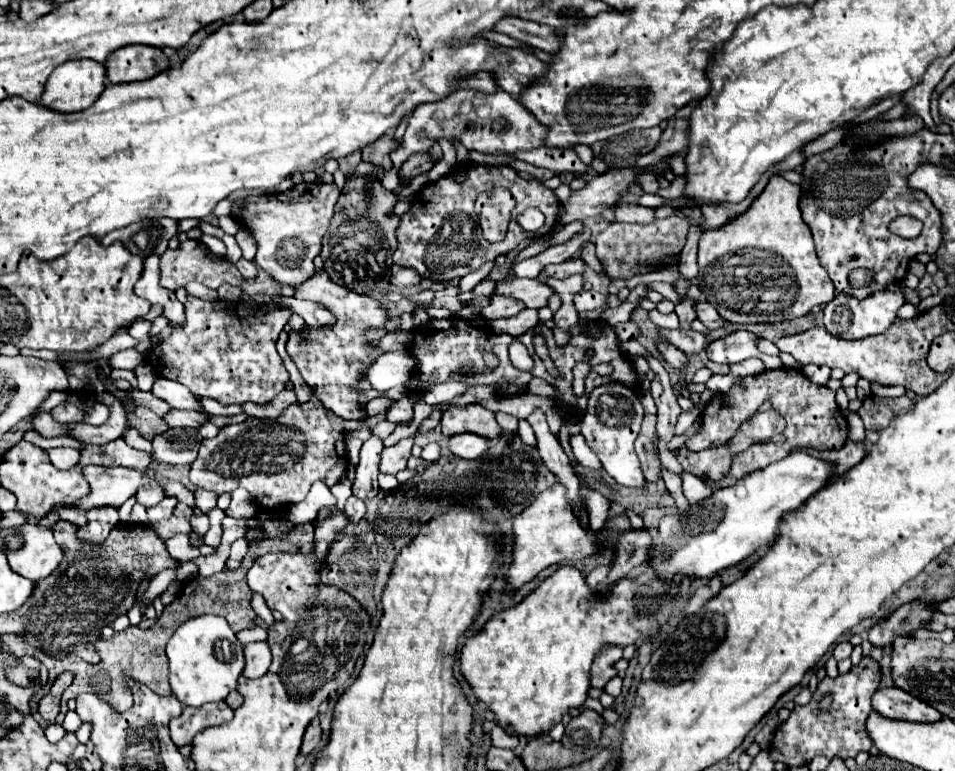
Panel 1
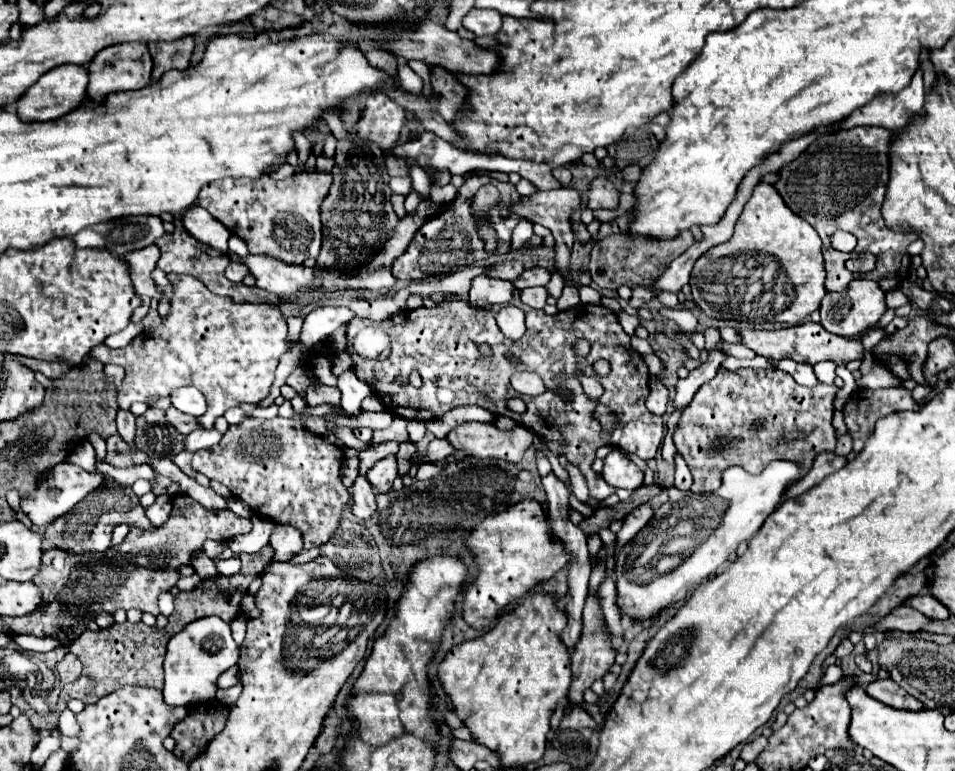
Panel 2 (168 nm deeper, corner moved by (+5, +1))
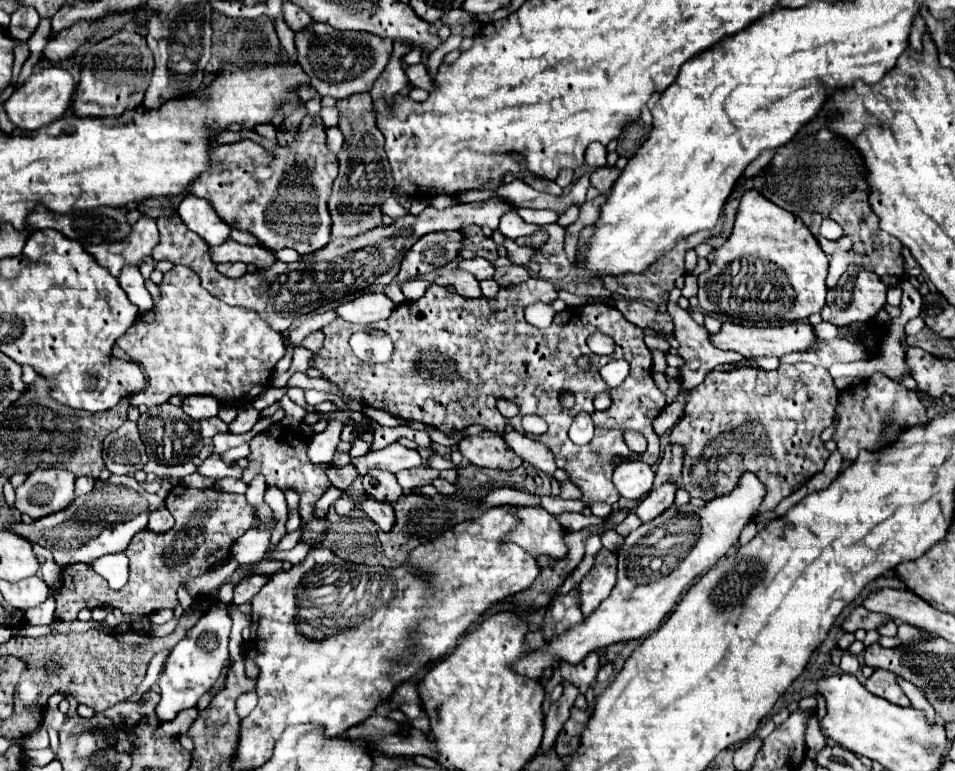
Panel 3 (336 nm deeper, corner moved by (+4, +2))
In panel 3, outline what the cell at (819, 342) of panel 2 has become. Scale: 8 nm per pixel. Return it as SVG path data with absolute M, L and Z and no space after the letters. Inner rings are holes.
M725 321L721 325L721 331L715 333L715 335L709 335L709 337L711 337L711 343L717 349L737 351L745 359L767 357L767 355L783 357L785 353L807 351L815 343L815 333L813 333L809 323L789 323L789 325L783 325L783 327L745 327L745 325L737 325L737 323Z

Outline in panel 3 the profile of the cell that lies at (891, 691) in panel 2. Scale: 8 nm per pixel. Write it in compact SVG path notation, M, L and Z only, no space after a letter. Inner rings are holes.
M877 669L865 683L865 687L877 695L877 697L883 697L887 699L889 703L895 703L899 707L909 707L911 701L907 699L907 695L901 691L901 687L897 685L895 681L895 675L891 671L885 671L885 669Z

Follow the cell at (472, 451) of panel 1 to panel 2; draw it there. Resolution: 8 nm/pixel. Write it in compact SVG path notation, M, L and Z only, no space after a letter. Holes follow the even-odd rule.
M434 438L430 442L428 450L426 452L418 452L414 460L418 460L418 462L440 462L440 460L448 458L454 452L456 452L456 448L452 448L446 438Z

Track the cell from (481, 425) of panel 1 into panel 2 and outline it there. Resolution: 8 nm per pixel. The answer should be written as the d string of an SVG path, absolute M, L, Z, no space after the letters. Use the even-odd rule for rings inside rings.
M466 422L452 428L446 438L456 450L470 458L520 462L524 450L532 446L534 432L526 430L524 426L500 430L494 422Z

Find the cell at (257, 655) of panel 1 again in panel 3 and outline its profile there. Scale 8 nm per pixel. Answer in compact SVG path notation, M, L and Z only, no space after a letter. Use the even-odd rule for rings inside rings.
M191 707L187 711L183 711L175 721L171 723L165 723L163 727L159 727L159 733L155 733L155 737L169 737L169 735L183 735L191 723L195 721L197 717L197 707Z

